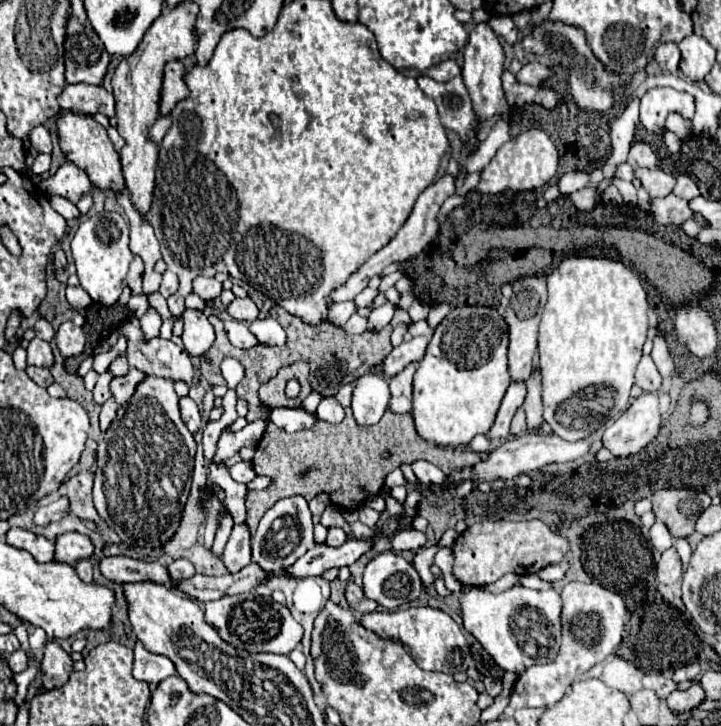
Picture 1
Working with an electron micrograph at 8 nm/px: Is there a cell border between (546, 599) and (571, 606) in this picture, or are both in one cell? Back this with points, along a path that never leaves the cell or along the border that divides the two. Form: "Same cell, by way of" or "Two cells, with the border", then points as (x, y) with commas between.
Two cells, with the border (520, 674), (534, 666), (534, 664), (552, 661), (558, 655), (559, 639), (561, 637), (561, 620), (559, 617), (561, 616), (562, 607), (559, 590)

